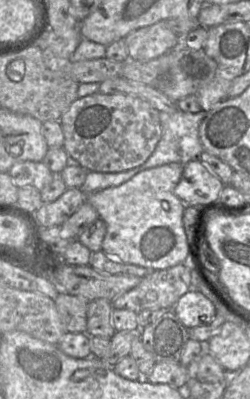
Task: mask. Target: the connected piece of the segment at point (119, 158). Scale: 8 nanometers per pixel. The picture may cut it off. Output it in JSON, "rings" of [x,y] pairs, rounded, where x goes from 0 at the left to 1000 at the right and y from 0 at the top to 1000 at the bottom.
{"rings":[[[380,233],[312,246],[236,301],[256,336],[252,373],[364,431],[468,434],[544,421],[588,404],[644,346],[636,283],[588,253],[496,236]]]}

